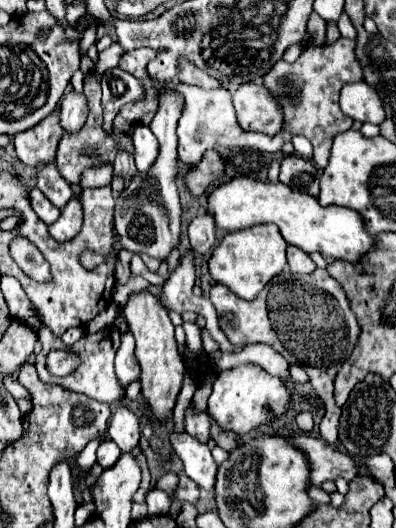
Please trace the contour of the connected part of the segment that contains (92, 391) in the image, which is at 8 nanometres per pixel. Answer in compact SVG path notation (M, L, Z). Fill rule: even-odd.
M40 326L38 340L42 342L42 352L36 354L36 370L38 370L40 380L44 380L46 384L62 384L64 388L68 388L72 392L84 394L88 398L94 398L94 400L106 402L106 404L112 404L114 400L122 400L124 398L124 388L120 386L120 380L114 372L114 356L116 356L116 348L118 348L118 336L114 336L112 330L114 328L106 328L106 330L100 330L96 334L86 334L76 344L66 346L58 336L52 334L52 330L48 326ZM50 350L70 350L70 352L74 352L80 358L78 370L72 372L72 376L66 376L66 378L52 376L46 368L46 356L48 356Z

